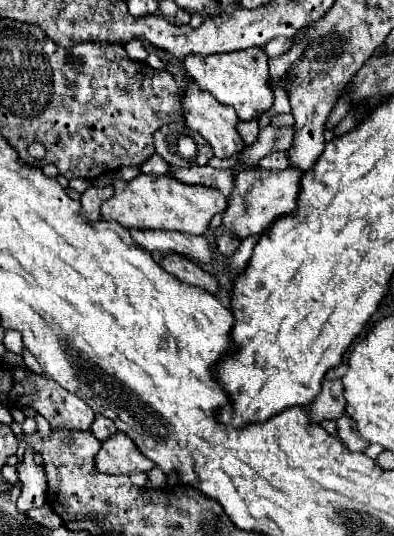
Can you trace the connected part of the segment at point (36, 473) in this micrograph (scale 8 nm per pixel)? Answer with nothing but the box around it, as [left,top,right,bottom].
[18,450,46,512]

